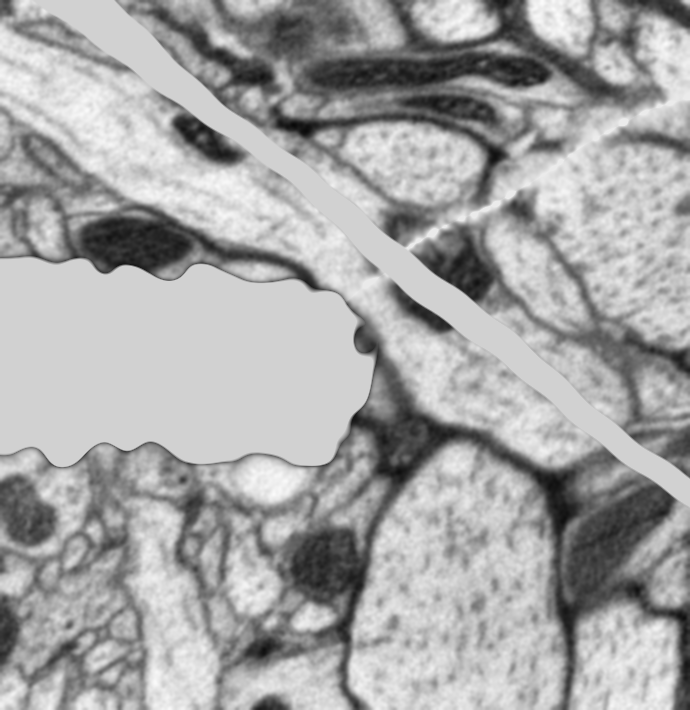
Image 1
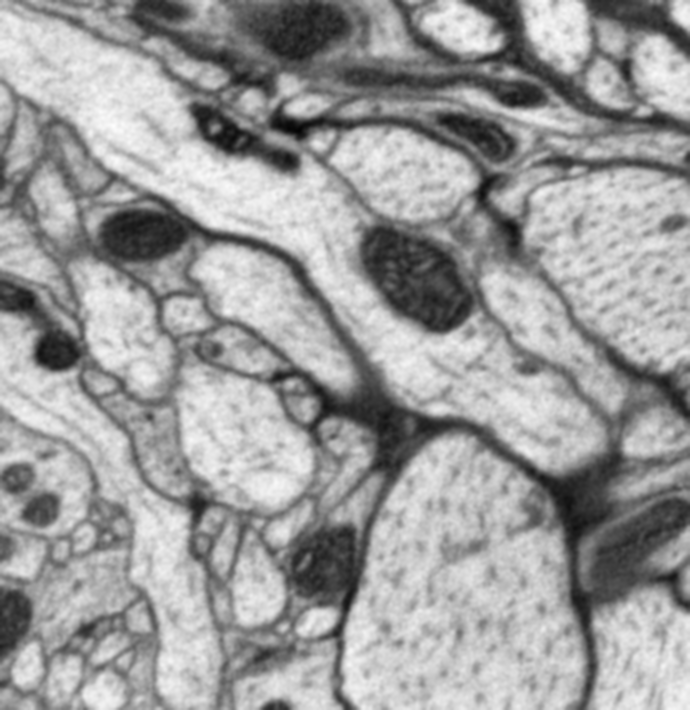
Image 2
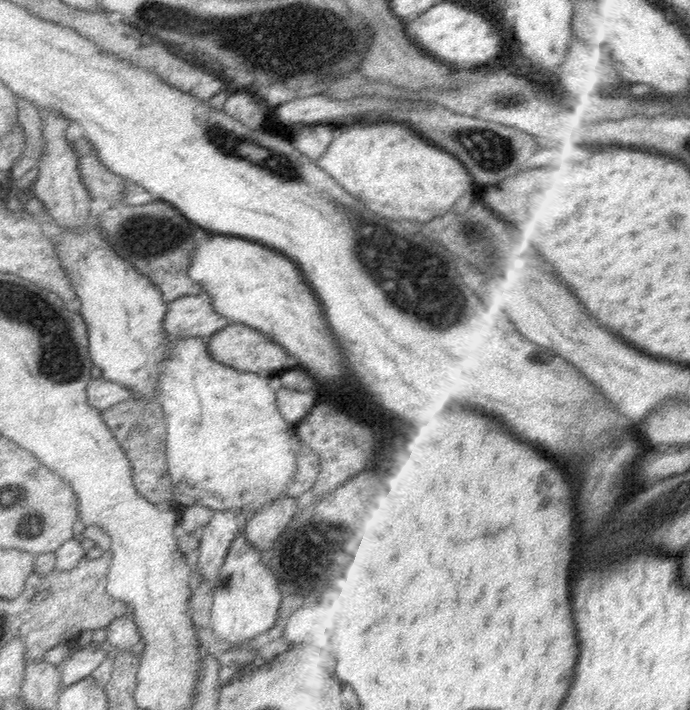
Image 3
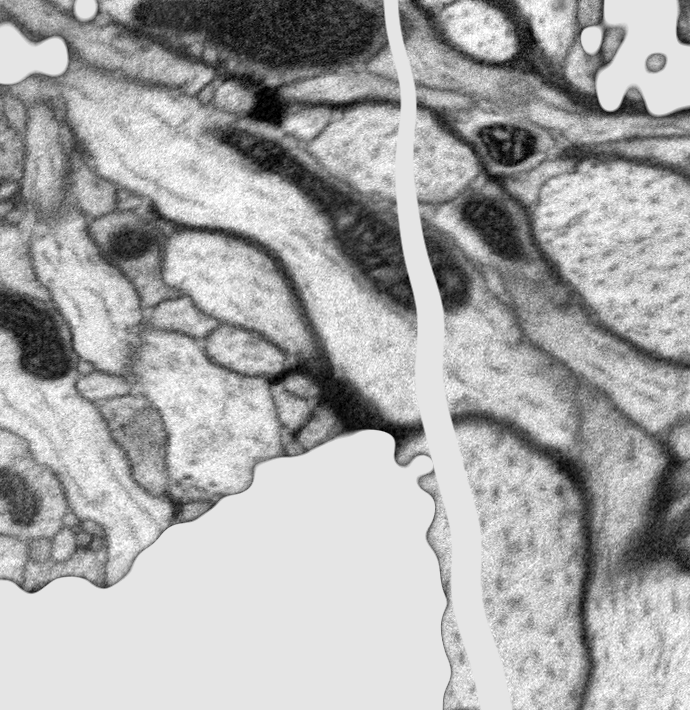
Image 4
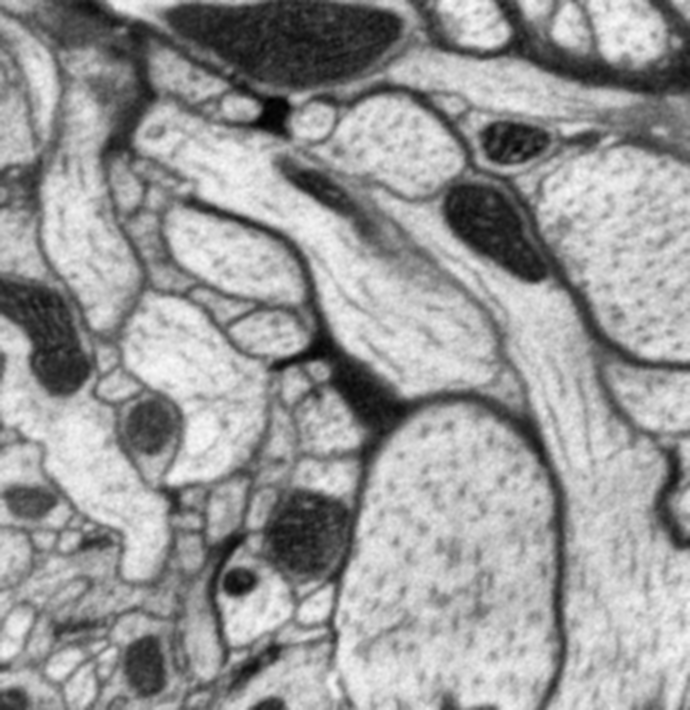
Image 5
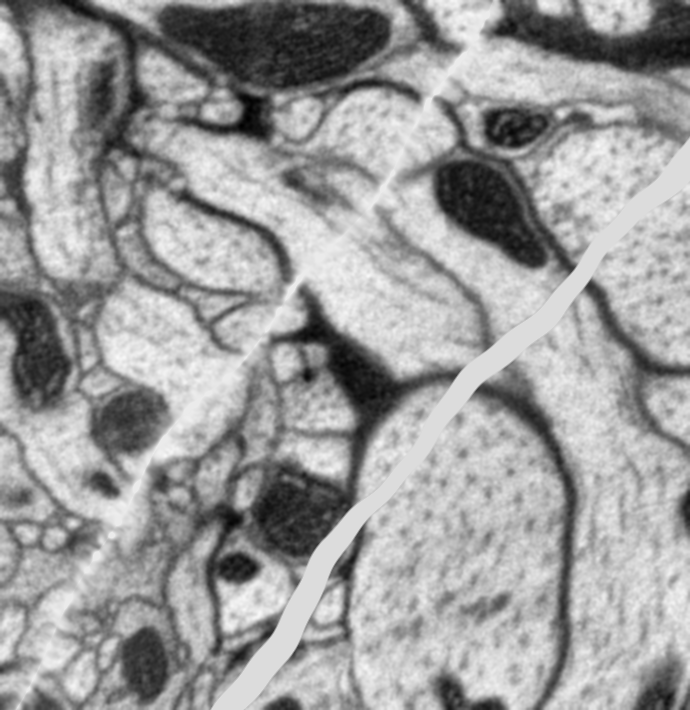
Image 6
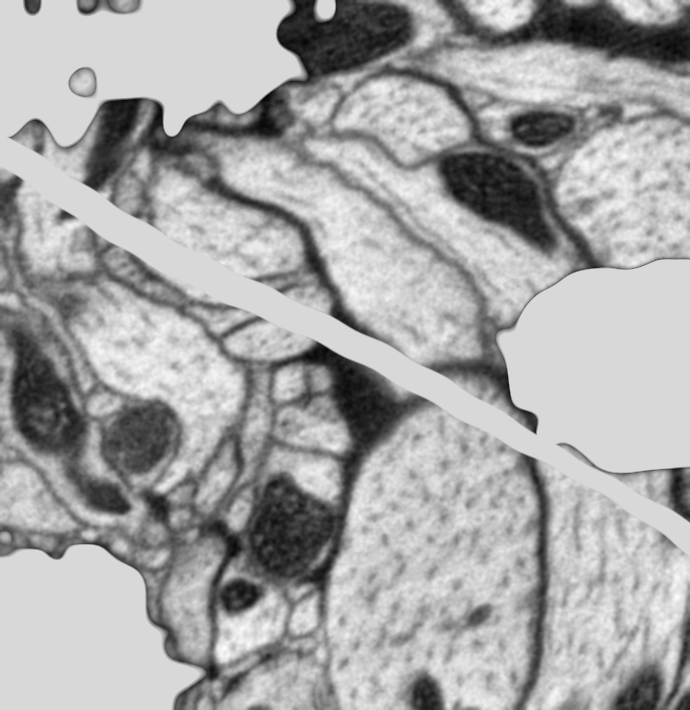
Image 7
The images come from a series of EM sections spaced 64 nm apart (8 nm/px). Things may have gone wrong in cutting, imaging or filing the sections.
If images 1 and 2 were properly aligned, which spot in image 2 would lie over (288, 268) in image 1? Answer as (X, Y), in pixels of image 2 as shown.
(281, 259)

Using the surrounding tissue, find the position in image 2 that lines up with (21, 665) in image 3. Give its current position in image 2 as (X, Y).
(43, 651)

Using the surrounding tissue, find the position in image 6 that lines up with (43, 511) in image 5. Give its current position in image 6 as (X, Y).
(24, 506)

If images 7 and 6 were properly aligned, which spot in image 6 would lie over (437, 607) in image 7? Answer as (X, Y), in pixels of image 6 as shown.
(455, 595)

